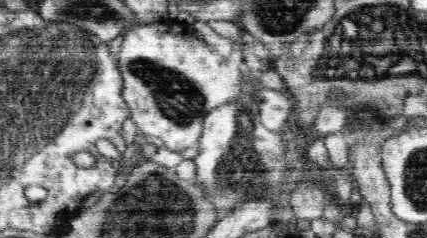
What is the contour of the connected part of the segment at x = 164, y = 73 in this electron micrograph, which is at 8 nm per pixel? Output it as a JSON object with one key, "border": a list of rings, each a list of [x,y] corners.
{"border":[[[137,19],[122,29],[121,37],[122,96],[139,132],[159,137],[169,151],[181,152],[196,146],[206,114],[237,97],[237,69],[243,57],[237,51],[226,58],[217,54],[212,46],[197,37],[192,25],[177,19],[153,23],[139,23]]]}

